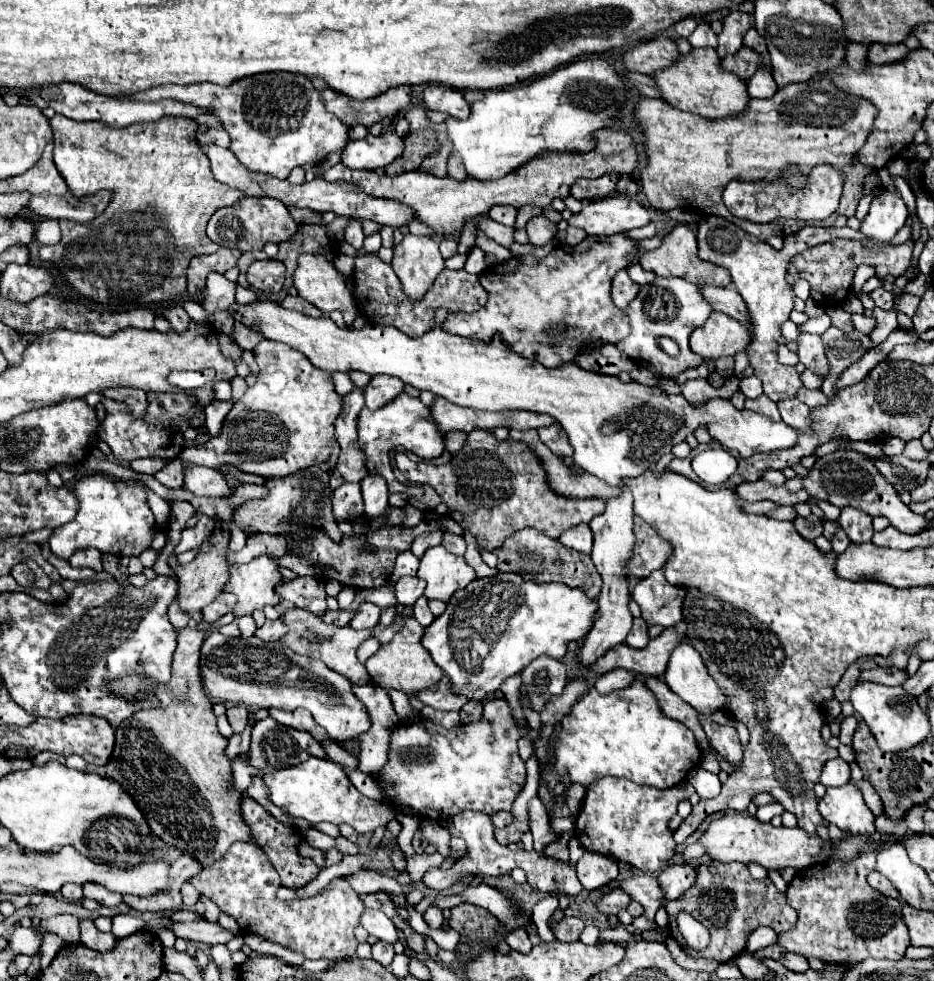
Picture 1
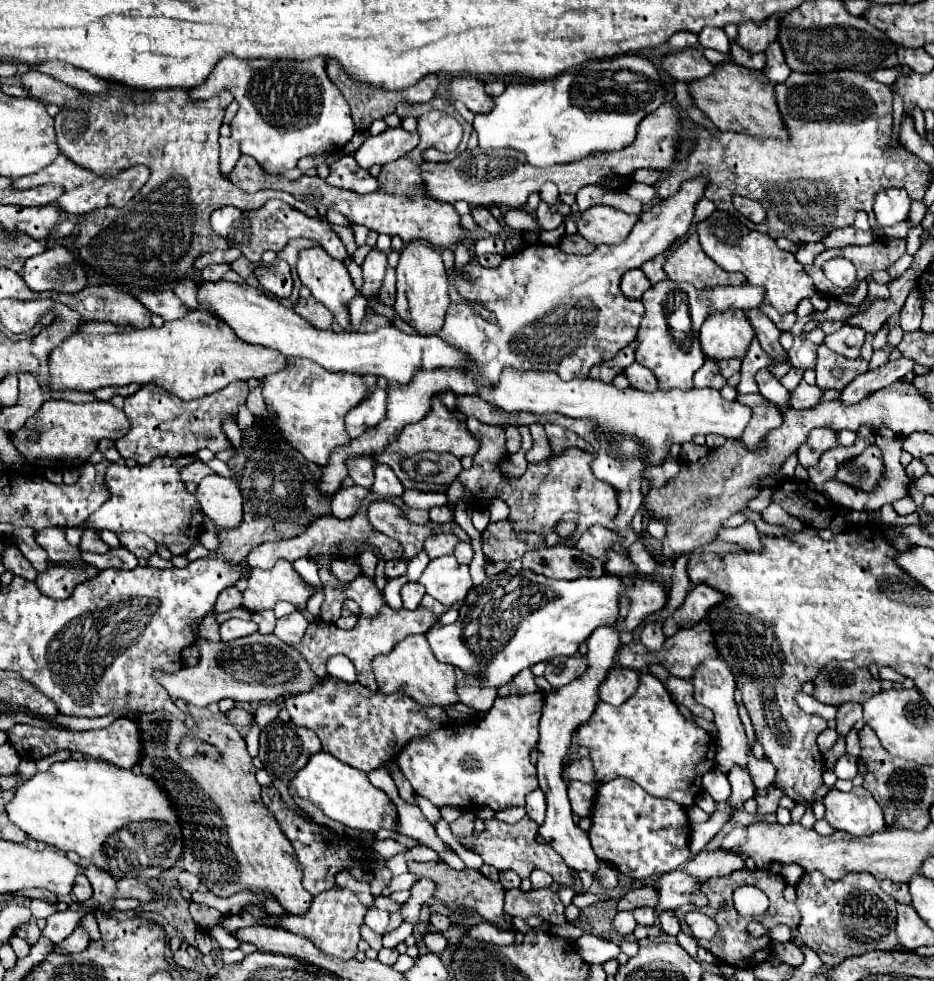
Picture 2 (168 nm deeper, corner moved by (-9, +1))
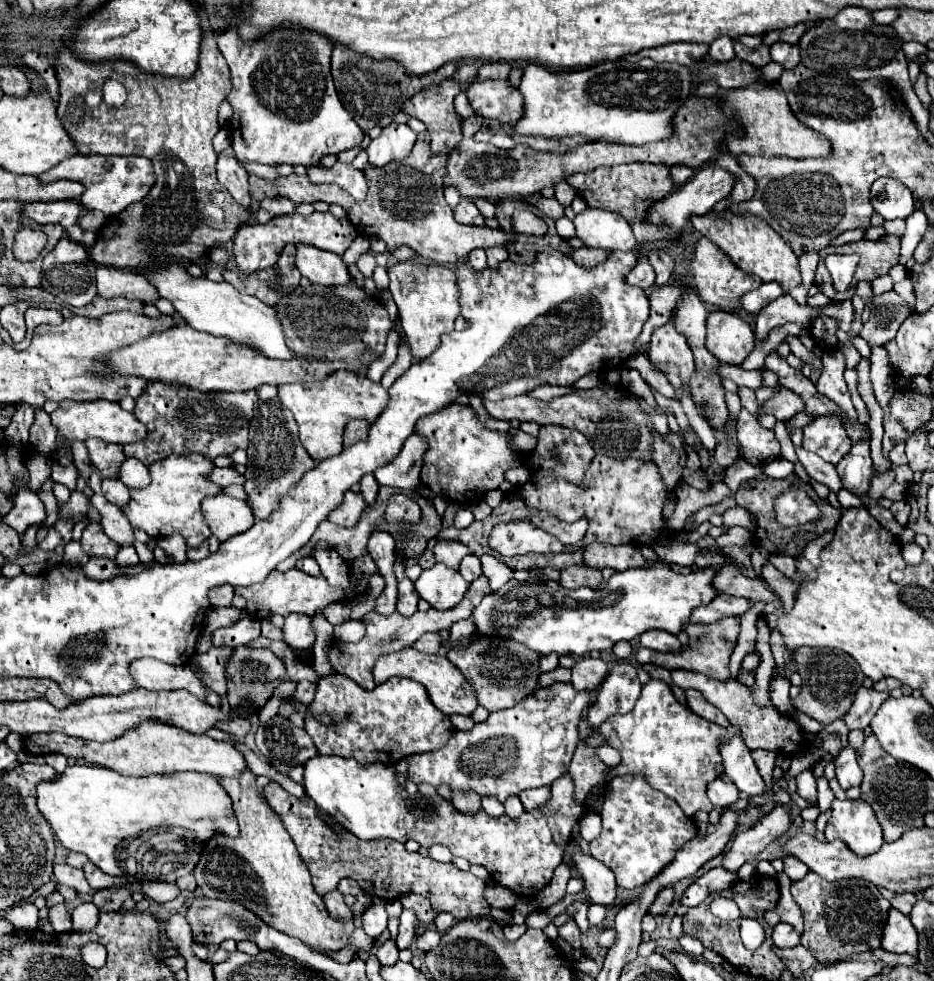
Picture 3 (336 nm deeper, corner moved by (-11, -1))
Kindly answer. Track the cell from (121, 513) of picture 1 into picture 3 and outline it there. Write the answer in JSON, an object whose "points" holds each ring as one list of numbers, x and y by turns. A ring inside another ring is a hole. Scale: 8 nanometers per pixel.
{"points":[[170,455,164,461,158,461,156,465,150,467,152,483,144,489,130,489,132,499,128,507,124,507,124,515,134,527,146,531,154,539,180,533,186,539,188,547,198,547,212,535,200,511,200,503,210,495,222,493,222,489,216,483,208,481,206,477,212,469,214,463,204,455,180,455,180,457]]}

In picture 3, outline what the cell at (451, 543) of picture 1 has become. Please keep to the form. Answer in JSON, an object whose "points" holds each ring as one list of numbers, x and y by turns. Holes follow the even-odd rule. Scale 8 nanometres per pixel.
{"points":[[466,555,466,559,464,559,462,565,460,565,460,573,462,573,462,577,464,577,468,583,472,583,472,581,482,573,478,557,476,557,476,555]]}

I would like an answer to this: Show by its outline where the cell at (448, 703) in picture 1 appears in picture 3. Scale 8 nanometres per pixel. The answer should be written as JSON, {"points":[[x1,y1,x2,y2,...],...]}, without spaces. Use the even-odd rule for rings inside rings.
{"points":[[476,637,466,647,454,649,448,653,448,661,452,661,462,675,470,681,478,695,478,703,488,711,508,709,532,695,538,689,540,679,540,655,538,651,528,649,522,643,508,641,508,639,488,639]]}

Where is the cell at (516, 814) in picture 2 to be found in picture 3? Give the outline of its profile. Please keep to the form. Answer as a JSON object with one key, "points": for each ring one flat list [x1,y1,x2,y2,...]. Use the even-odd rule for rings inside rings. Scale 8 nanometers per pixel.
{"points":[[516,795,508,797,504,805,506,805,506,815,510,815,510,817,518,817,524,811,524,807,522,807,522,803,520,803,520,799]]}

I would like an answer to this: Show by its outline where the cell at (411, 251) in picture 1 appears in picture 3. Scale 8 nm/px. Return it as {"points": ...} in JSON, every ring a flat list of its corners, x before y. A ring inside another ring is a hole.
{"points":[[418,257,418,259,390,265,388,277,390,277,388,289,398,305,400,325,406,333,414,361,420,361,438,349,442,333,454,331,454,321,460,315,456,275,450,267,436,265,436,263,430,263,422,257]]}

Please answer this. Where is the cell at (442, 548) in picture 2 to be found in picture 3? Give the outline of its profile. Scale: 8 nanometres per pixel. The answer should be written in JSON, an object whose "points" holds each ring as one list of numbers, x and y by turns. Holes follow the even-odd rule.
{"points":[[438,541,434,547,434,557,438,563,458,569,460,561,468,555,468,549,460,541]]}

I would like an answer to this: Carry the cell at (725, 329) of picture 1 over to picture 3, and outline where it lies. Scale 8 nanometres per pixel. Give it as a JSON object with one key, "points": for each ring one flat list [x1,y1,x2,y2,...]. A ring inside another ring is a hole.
{"points":[[712,311,706,331,706,347,720,363,740,365,754,349,752,327,734,313]]}

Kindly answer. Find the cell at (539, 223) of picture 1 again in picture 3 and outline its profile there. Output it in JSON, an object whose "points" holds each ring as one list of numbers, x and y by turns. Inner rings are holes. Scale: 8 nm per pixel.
{"points":[[540,197,536,201,536,207,538,207,538,211,542,211,544,215,548,215,552,219,560,219,564,215,564,207,556,199,544,199,544,197]]}

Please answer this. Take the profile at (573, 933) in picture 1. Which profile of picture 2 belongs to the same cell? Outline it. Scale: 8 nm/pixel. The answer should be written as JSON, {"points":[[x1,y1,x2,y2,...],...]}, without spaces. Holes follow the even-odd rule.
{"points":[[510,889,506,891,506,903,504,911,510,917,520,917,520,919,530,919,530,917,540,917,550,925,564,925,566,915,564,915,564,905,558,899,556,891,552,889,532,889,528,893,520,889]]}

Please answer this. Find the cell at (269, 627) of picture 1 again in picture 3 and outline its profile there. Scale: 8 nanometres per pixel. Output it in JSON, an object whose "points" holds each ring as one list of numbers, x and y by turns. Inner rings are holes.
{"points":[[288,615,284,623,284,639,292,649,310,649,316,641,316,633,312,629,312,619,308,615]]}

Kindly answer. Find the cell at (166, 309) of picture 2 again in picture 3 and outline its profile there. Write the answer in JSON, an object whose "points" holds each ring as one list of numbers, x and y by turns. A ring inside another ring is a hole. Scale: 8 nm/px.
{"points":[[100,265,96,271,96,281,98,281,98,295,106,299,128,297,128,299,138,299,142,303,158,299,158,293,144,281,144,277,132,271]]}

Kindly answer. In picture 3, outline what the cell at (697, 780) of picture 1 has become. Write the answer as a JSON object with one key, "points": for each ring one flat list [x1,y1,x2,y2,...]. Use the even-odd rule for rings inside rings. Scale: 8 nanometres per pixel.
{"points":[[726,775,716,779,708,787,708,799,712,801,714,807,720,807,720,809,730,807,732,803,736,803,738,795,740,795,738,787,734,787,734,783,730,783,730,779,726,779]]}

